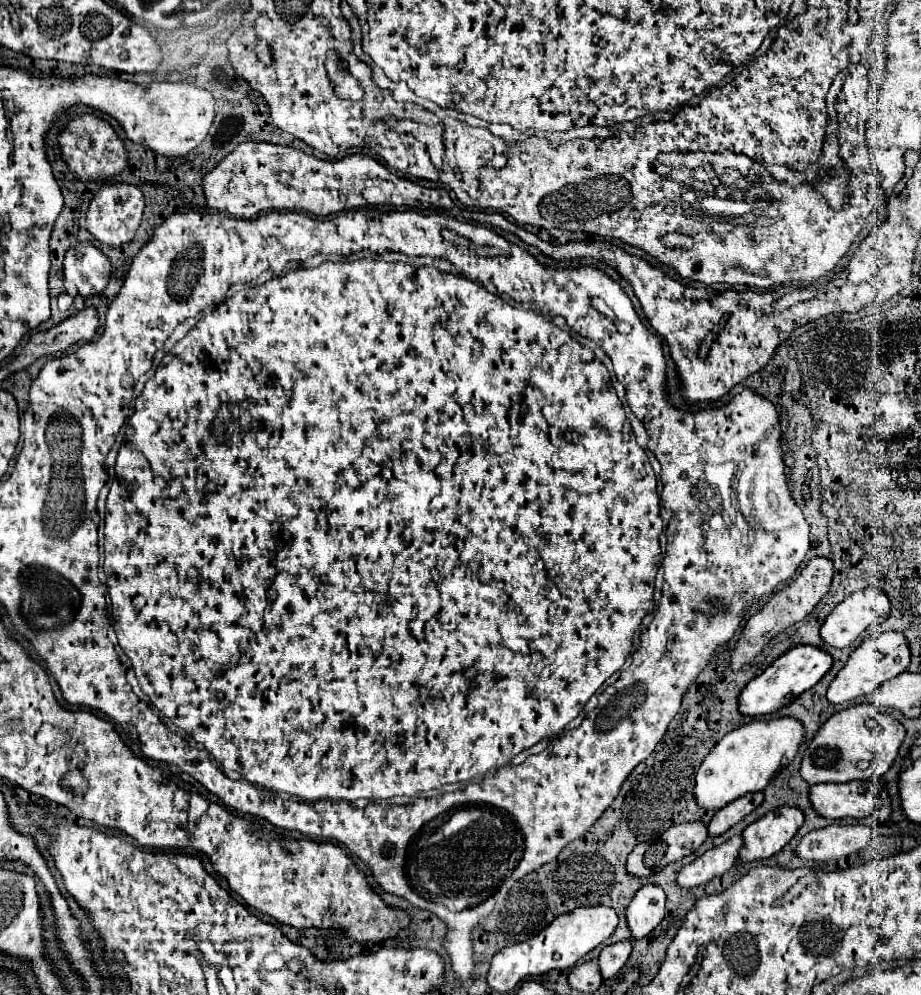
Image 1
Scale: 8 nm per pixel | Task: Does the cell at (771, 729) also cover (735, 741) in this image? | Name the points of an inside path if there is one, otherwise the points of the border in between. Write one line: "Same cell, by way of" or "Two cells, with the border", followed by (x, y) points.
Same cell, by way of (760, 731)

